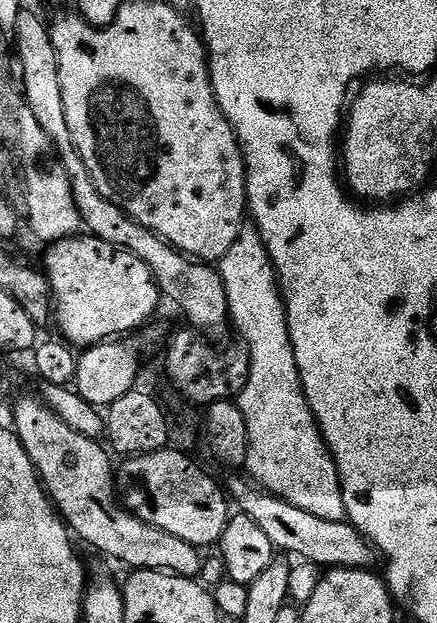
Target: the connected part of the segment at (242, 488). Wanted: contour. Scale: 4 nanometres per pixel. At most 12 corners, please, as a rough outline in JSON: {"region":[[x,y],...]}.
{"region":[[226,486],[273,551],[316,568],[371,567],[351,522],[322,520],[257,488]]}

